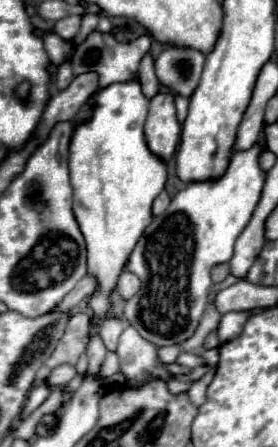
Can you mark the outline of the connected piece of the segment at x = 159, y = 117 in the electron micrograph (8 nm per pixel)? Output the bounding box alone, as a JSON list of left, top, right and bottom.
[145,92,181,162]

